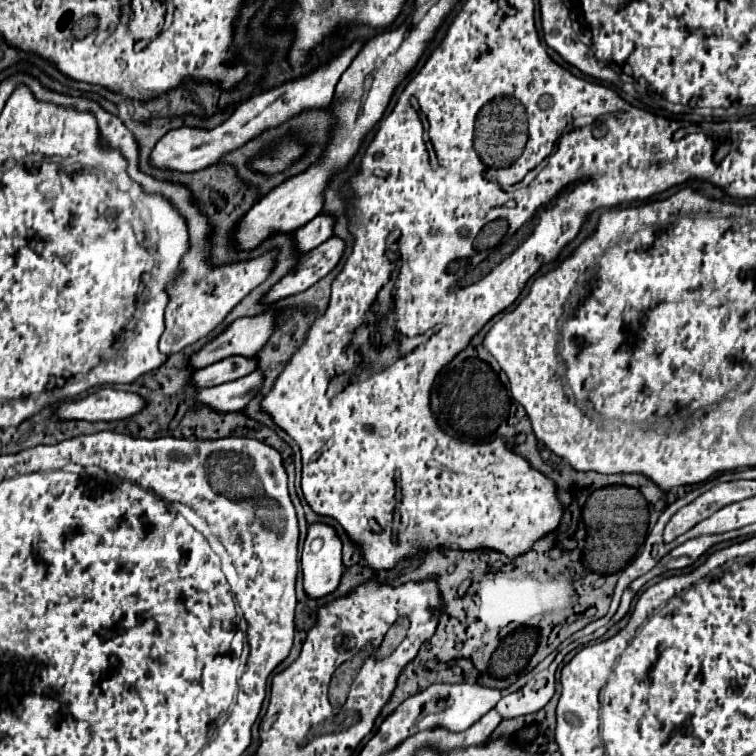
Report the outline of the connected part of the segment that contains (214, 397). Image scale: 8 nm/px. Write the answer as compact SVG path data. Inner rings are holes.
M251 372L249 376L243 376L233 382L225 382L221 386L213 388L203 388L195 402L199 406L209 406L217 414L225 412L239 412L241 408L247 406L247 402L253 398L253 394L261 388L263 384L263 372Z

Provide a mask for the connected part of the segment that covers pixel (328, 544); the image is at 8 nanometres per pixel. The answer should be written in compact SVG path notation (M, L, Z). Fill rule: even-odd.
M311 524L301 554L303 588L307 598L325 598L341 582L341 540L327 524ZM319 542L319 544L315 544Z

